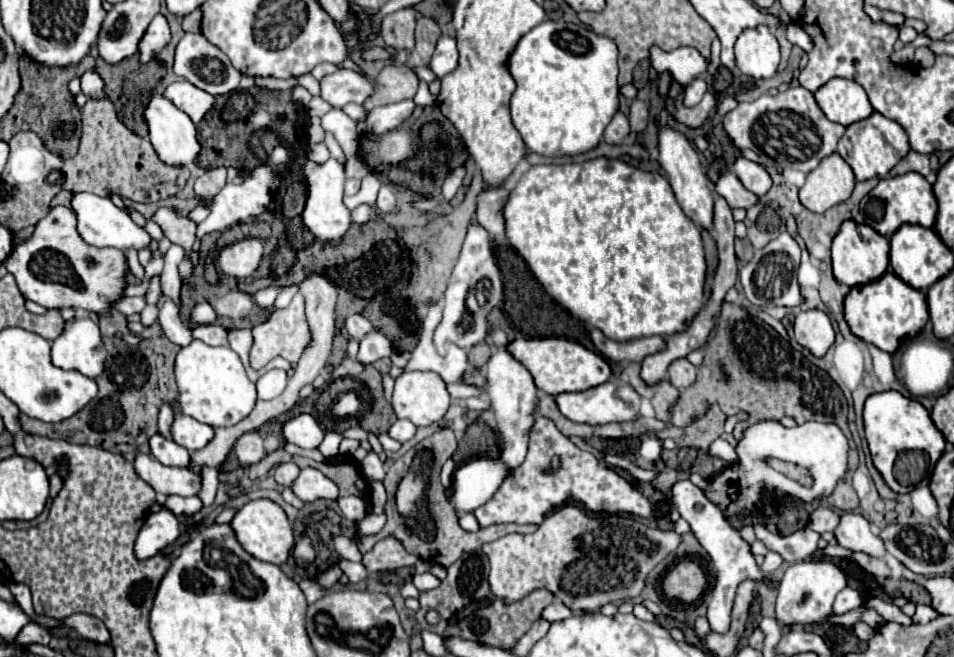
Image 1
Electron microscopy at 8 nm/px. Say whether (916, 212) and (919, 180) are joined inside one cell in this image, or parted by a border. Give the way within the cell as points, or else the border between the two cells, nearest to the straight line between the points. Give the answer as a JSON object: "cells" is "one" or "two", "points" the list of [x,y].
{"cells":"one","points":[[907,198]]}

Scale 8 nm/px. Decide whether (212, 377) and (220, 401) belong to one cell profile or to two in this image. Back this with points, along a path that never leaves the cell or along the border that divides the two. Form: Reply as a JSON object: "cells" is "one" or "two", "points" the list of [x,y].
{"cells":"one","points":[[216,389]]}

